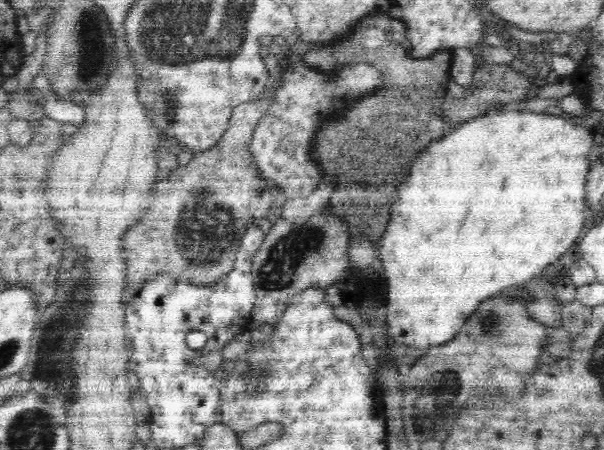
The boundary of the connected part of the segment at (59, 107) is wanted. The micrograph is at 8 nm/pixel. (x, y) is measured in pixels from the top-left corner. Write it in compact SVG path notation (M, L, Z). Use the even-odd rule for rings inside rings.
M43 70L34 78L30 86L42 90L42 94L46 96L46 101L43 104L43 116L59 122L69 122L69 124L74 124L76 127L85 122L84 108L69 99L55 97L55 93L51 89L51 83L45 77Z

